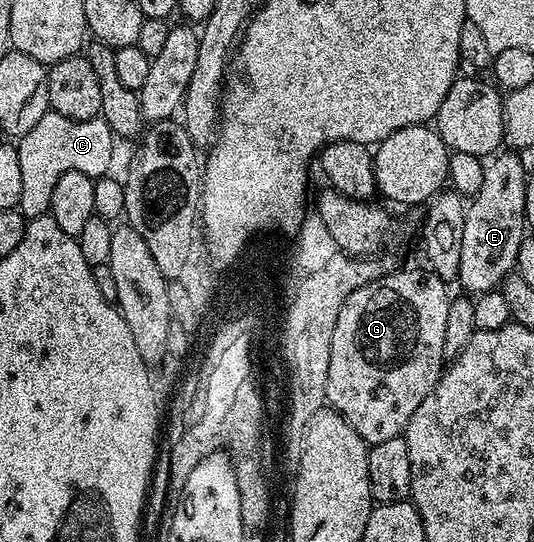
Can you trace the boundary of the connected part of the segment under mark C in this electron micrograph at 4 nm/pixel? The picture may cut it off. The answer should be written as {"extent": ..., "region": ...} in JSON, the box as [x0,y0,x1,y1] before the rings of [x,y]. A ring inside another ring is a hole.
{"extent":[16,109,113,220],"region":[[[51,109],[34,129],[30,129],[30,133],[19,136],[16,152],[18,165],[22,168],[22,197],[18,210],[24,214],[25,220],[49,214],[54,185],[58,185],[62,173],[77,171],[93,177],[107,176],[113,138],[110,125],[103,117],[74,121]]]}

